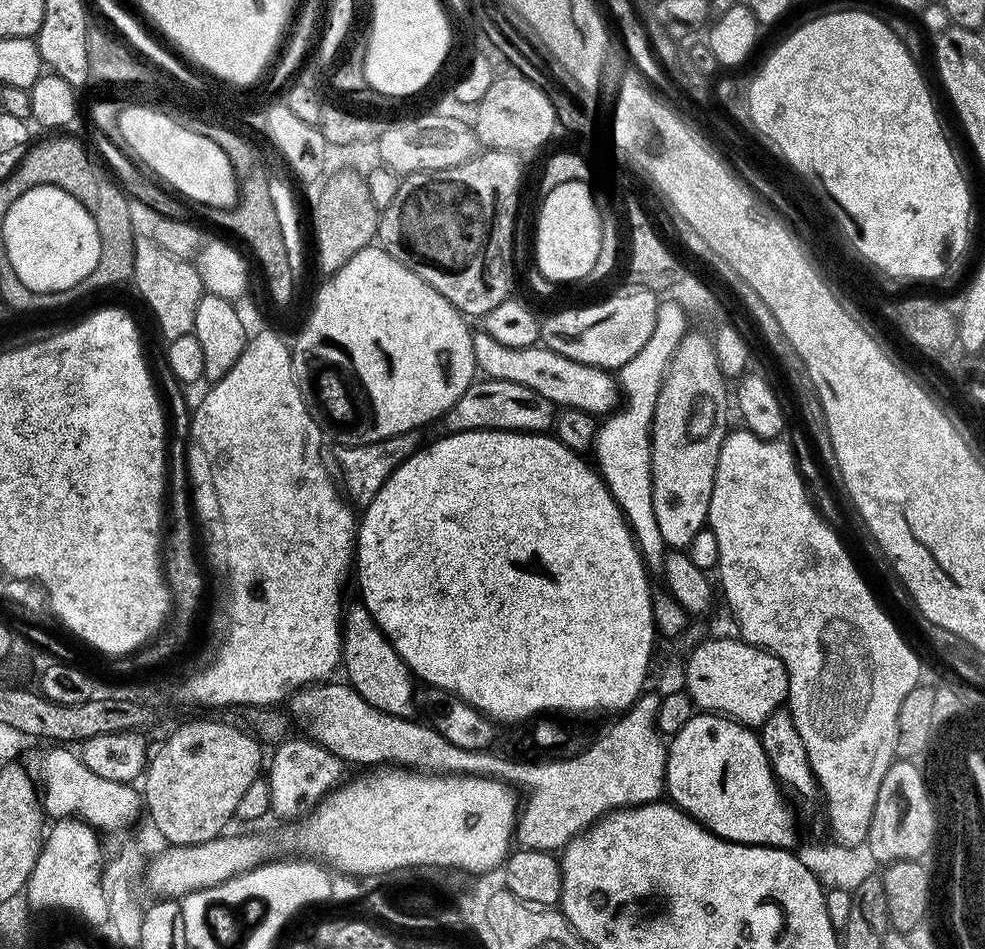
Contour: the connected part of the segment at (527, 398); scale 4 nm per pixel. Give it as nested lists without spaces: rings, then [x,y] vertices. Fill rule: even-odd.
[[[477,379],[454,402],[450,411],[442,417],[443,431],[453,432],[538,432],[547,433],[554,424],[554,405],[538,390],[530,390],[530,386],[518,386],[518,382],[502,382],[501,380]]]

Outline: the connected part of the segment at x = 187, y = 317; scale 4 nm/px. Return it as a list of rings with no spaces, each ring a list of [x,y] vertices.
[[[147,235],[136,236],[136,257],[134,258],[134,281],[142,299],[156,315],[156,324],[169,341],[192,332],[194,314],[205,290],[198,270],[192,262],[180,260],[159,248]]]

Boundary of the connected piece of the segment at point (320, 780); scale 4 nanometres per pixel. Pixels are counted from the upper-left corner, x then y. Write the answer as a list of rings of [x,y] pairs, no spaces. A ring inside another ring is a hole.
[[[293,738],[281,741],[273,749],[270,772],[266,774],[266,779],[271,790],[271,813],[282,818],[297,819],[301,813],[313,810],[343,779],[344,762],[308,738]]]

